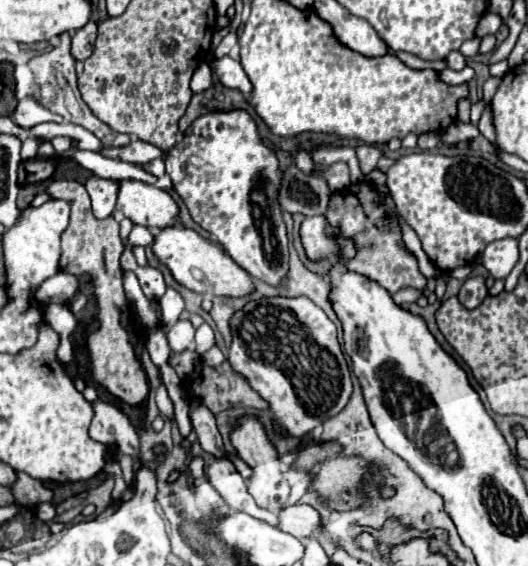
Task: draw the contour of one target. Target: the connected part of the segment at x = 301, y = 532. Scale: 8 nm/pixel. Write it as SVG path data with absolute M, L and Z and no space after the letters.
M296 504L292 508L280 510L280 530L296 536L296 538L310 538L316 536L322 528L320 514L308 504Z

